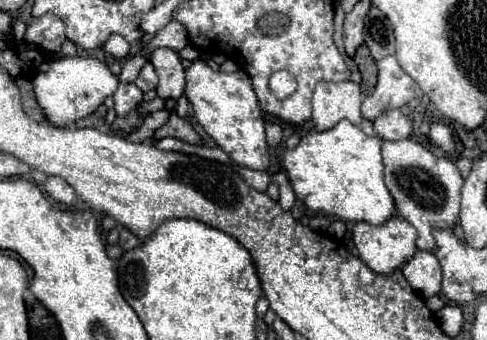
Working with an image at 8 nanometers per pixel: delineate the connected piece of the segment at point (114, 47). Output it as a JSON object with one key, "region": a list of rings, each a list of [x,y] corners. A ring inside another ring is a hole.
{"region":[[[111,35],[111,37],[107,39],[107,43],[103,45],[103,49],[105,49],[105,53],[109,53],[109,55],[113,55],[113,57],[117,57],[117,59],[127,57],[129,51],[131,51],[129,43],[127,43],[121,35]]]}

